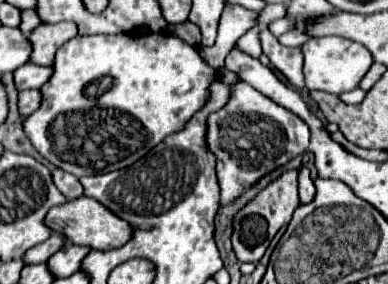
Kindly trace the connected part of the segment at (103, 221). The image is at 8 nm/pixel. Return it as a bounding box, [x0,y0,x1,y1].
[46,197,134,249]

